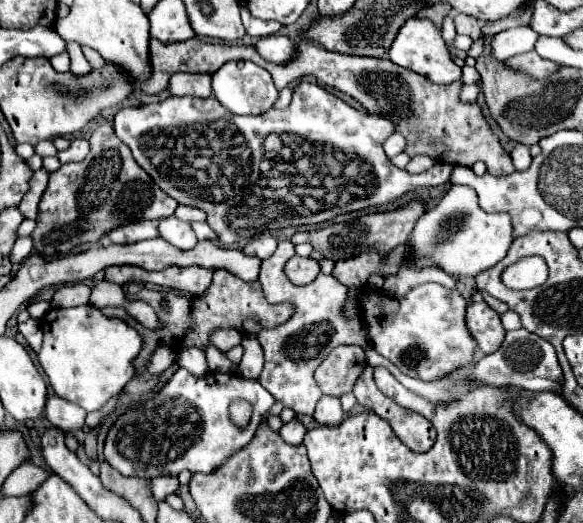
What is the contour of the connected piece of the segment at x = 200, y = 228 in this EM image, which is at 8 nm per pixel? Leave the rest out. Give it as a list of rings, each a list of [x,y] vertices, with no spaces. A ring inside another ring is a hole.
[[[193,221],[193,223],[191,223],[191,227],[193,227],[193,231],[195,231],[195,235],[197,235],[197,239],[199,239],[199,241],[209,239],[209,241],[217,243],[217,239],[215,239],[215,235],[211,233],[211,227],[209,227],[207,223],[197,223],[197,221]]]

